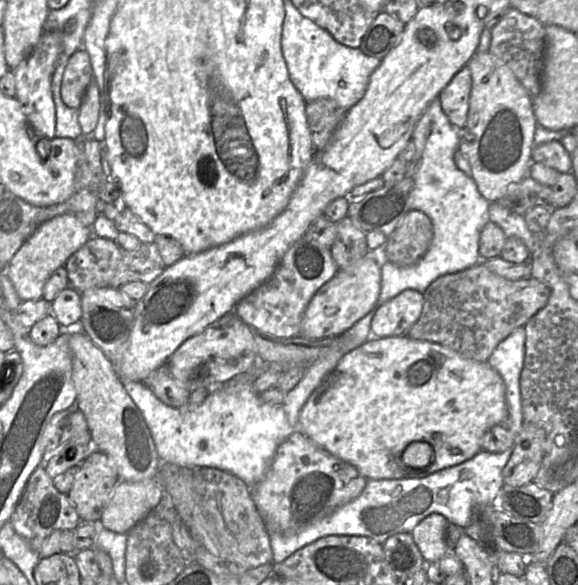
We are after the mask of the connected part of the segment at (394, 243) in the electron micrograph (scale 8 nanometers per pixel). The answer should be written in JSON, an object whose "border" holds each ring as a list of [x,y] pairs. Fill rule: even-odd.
{"border":[[[408,210],[384,245],[383,259],[397,266],[418,263],[428,251],[433,238],[431,219],[420,210]]]}

